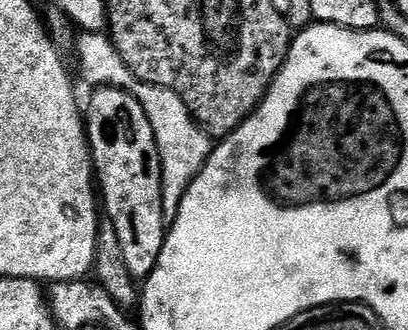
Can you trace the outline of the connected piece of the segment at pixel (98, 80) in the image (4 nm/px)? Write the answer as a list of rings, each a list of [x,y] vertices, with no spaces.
[[[82,32],[78,38],[78,66],[82,69],[82,78],[90,88],[111,86],[132,95],[144,108],[144,116],[148,116],[148,124],[152,124],[152,132],[156,136],[156,148],[162,165],[162,215],[169,224],[176,220],[182,198],[188,188],[196,180],[204,164],[210,159],[212,139],[202,131],[194,117],[184,108],[184,100],[176,96],[168,88],[160,88],[156,84],[148,84],[140,80],[120,60],[120,54],[111,44],[109,37],[102,32]]]

